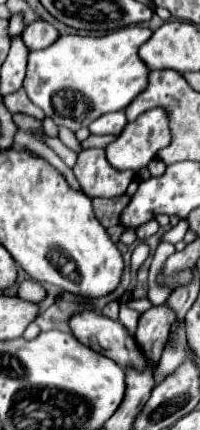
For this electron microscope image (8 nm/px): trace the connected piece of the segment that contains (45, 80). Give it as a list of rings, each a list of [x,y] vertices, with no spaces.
[[[125,27],[103,35],[61,35],[49,49],[31,51],[23,89],[57,125],[77,131],[89,127],[97,117],[123,111],[145,91],[149,69],[139,59],[139,47],[151,37],[145,27]]]

